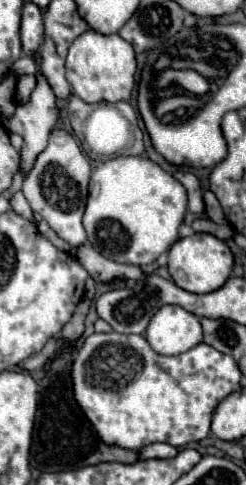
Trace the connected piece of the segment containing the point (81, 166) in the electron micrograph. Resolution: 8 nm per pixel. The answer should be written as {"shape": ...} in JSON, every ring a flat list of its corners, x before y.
{"shape":[[55,128,49,136,47,148,37,156,33,168,25,174,21,192,25,194,29,206,39,212,47,224,57,232,59,238,71,246,81,246,87,242,87,232,83,228,83,212,87,202,87,184,91,176,91,166,79,148,77,140,65,130]]}

